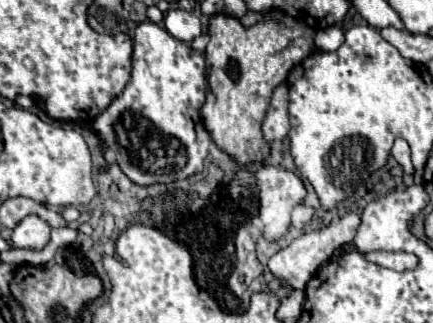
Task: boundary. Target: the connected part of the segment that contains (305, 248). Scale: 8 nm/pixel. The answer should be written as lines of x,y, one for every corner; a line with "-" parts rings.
351,212
349,216
341,216
339,220
335,222
329,222
329,224
323,224
311,232
305,232
303,236
299,236
297,240
293,240
285,250
277,252
271,260
269,260
269,270
273,272
275,278
281,278
285,282
291,284
291,288
295,290
303,290
307,280
319,270
319,266
323,266
327,260
331,260
333,252
339,250
341,246
349,244
357,232
357,226
361,224
361,218

